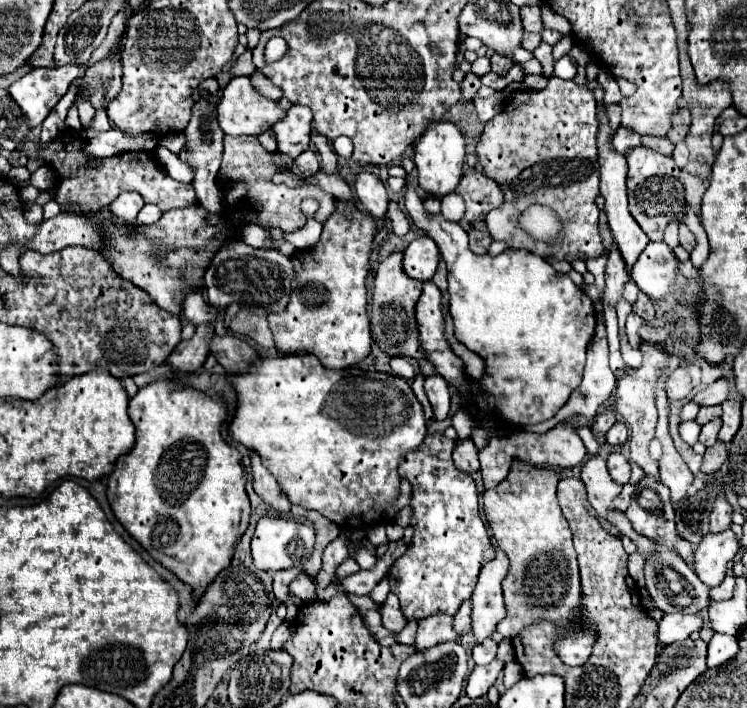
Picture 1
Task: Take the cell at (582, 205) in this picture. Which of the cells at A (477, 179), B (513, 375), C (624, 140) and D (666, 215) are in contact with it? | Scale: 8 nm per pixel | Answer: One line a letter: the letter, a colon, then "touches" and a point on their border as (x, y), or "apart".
A: touches (493, 207)
B: touches (527, 249)
C: apart
D: apart

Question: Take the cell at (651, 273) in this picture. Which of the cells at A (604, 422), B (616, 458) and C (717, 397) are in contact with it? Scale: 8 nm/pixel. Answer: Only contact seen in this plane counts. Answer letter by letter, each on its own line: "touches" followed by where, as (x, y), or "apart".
A: apart
B: apart
C: apart

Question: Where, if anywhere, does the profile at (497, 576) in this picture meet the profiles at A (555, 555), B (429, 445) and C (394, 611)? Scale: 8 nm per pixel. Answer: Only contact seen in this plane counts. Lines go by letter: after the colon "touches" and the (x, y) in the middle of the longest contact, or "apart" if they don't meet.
A: touches (501, 584)
B: touches (480, 570)
C: apart

